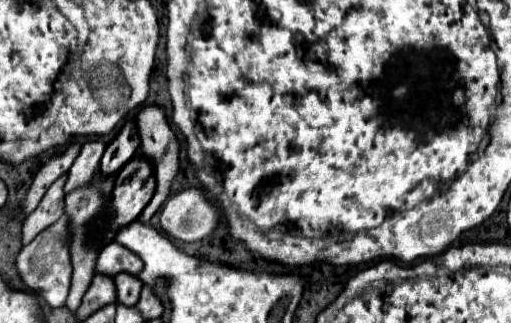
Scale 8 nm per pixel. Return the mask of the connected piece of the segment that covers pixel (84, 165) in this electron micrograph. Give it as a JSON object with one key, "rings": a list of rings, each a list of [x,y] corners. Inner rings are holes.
{"rings":[[[86,141],[82,145],[80,155],[76,157],[74,165],[70,167],[68,183],[64,187],[66,193],[72,191],[72,189],[76,189],[76,187],[80,187],[80,185],[86,185],[94,177],[98,165],[100,165],[100,159],[104,155],[104,149],[106,149],[104,141]]]}

